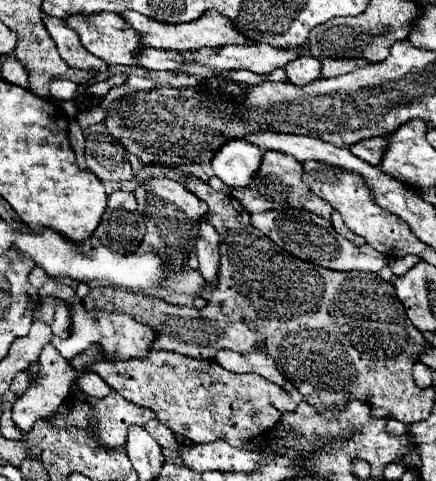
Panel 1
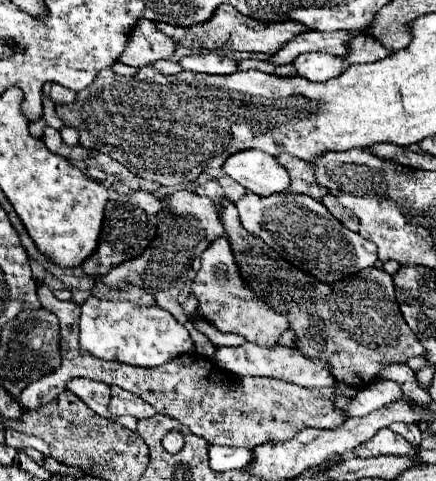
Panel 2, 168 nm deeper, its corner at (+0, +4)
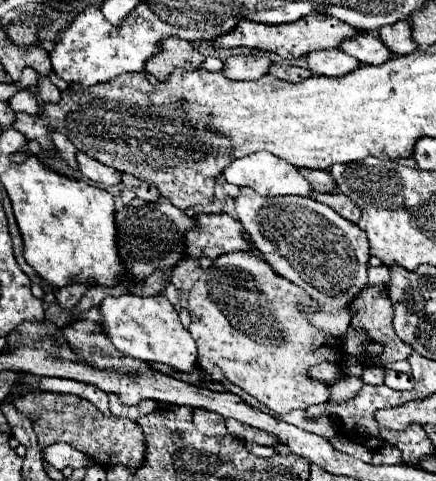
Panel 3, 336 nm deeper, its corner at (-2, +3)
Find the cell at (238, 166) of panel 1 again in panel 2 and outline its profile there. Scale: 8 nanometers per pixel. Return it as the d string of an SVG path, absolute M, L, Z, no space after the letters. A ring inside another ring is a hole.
M246 149L234 153L226 159L222 169L244 189L260 197L268 197L272 193L286 193L290 185L290 175L278 163L278 159L260 149Z

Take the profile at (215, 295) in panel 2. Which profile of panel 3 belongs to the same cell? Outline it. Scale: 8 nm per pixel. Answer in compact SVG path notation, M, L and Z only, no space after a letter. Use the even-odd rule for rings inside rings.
M252 252L218 256L192 286L186 306L192 318L188 330L198 344L200 370L216 382L230 380L274 414L326 402L328 386L310 380L306 372L318 360L338 360L340 344L316 330L298 310L298 304L318 310L318 304L308 300L302 288L274 274Z

